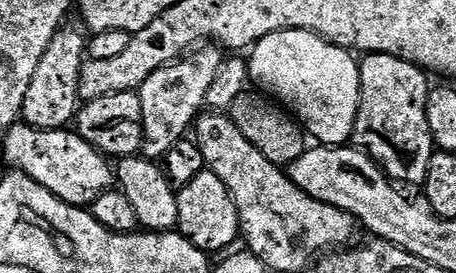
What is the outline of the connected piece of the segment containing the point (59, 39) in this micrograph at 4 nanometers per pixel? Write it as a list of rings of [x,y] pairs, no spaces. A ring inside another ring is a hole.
[[[61,27],[55,38],[51,38],[51,46],[47,46],[47,54],[43,54],[38,68],[35,69],[35,76],[23,102],[20,119],[39,130],[69,128],[82,103],[79,82],[87,59],[87,36],[80,27],[69,27]]]

